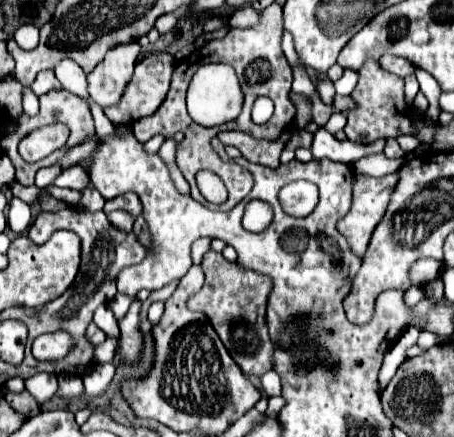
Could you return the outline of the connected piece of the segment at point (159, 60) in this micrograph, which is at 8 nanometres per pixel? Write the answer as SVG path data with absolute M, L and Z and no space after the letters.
M165 51L145 55L135 65L135 73L131 77L131 83L127 83L127 91L123 91L123 99L119 99L119 103L103 109L107 119L117 127L133 127L133 123L139 121L141 117L147 117L147 115L155 113L157 107L163 103L167 91L169 91L173 69L175 69L175 57L165 53Z

